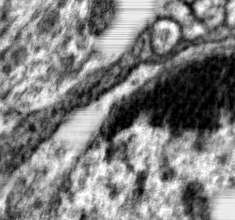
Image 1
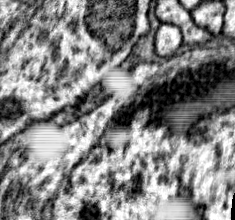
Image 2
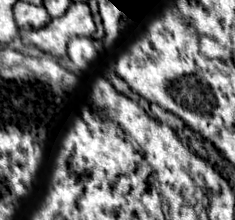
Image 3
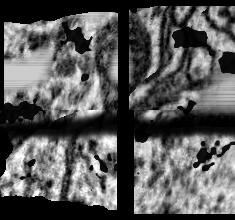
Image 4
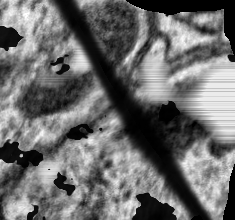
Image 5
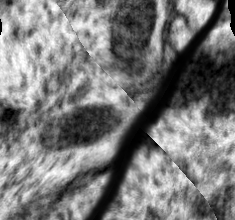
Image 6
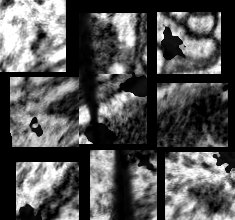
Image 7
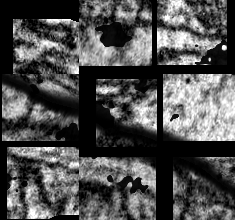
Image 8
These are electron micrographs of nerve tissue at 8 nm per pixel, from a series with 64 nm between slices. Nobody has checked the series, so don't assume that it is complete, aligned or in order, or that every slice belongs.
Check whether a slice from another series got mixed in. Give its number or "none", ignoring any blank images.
8

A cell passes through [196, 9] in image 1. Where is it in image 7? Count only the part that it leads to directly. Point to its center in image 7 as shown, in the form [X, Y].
[200, 25]

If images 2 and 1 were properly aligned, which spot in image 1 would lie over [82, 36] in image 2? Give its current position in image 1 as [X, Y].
[87, 35]

